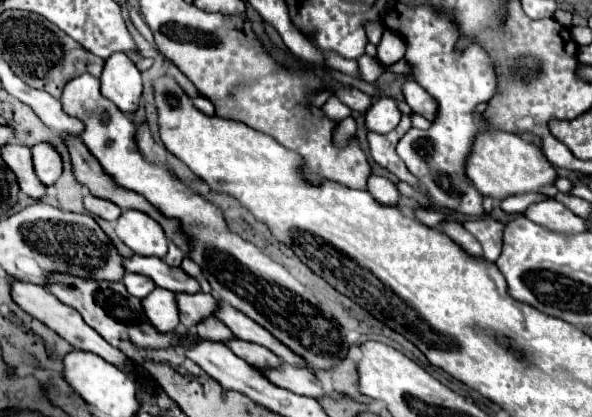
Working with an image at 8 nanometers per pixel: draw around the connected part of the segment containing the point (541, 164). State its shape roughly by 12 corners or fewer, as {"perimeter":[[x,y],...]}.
{"perimeter":[[482,130],[466,176],[502,202],[558,172],[536,144]]}

